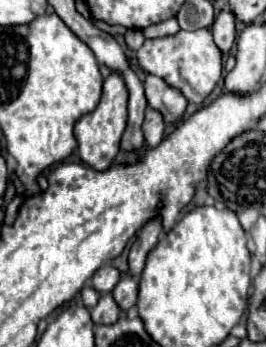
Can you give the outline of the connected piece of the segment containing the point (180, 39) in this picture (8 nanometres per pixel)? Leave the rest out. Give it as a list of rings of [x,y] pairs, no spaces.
[[[206,28],[192,32],[180,30],[174,36],[146,40],[144,46],[136,52],[136,58],[140,60],[142,70],[164,78],[168,86],[176,86],[176,90],[180,90],[184,98],[192,104],[202,104],[222,76],[222,54],[216,48],[210,30]]]

